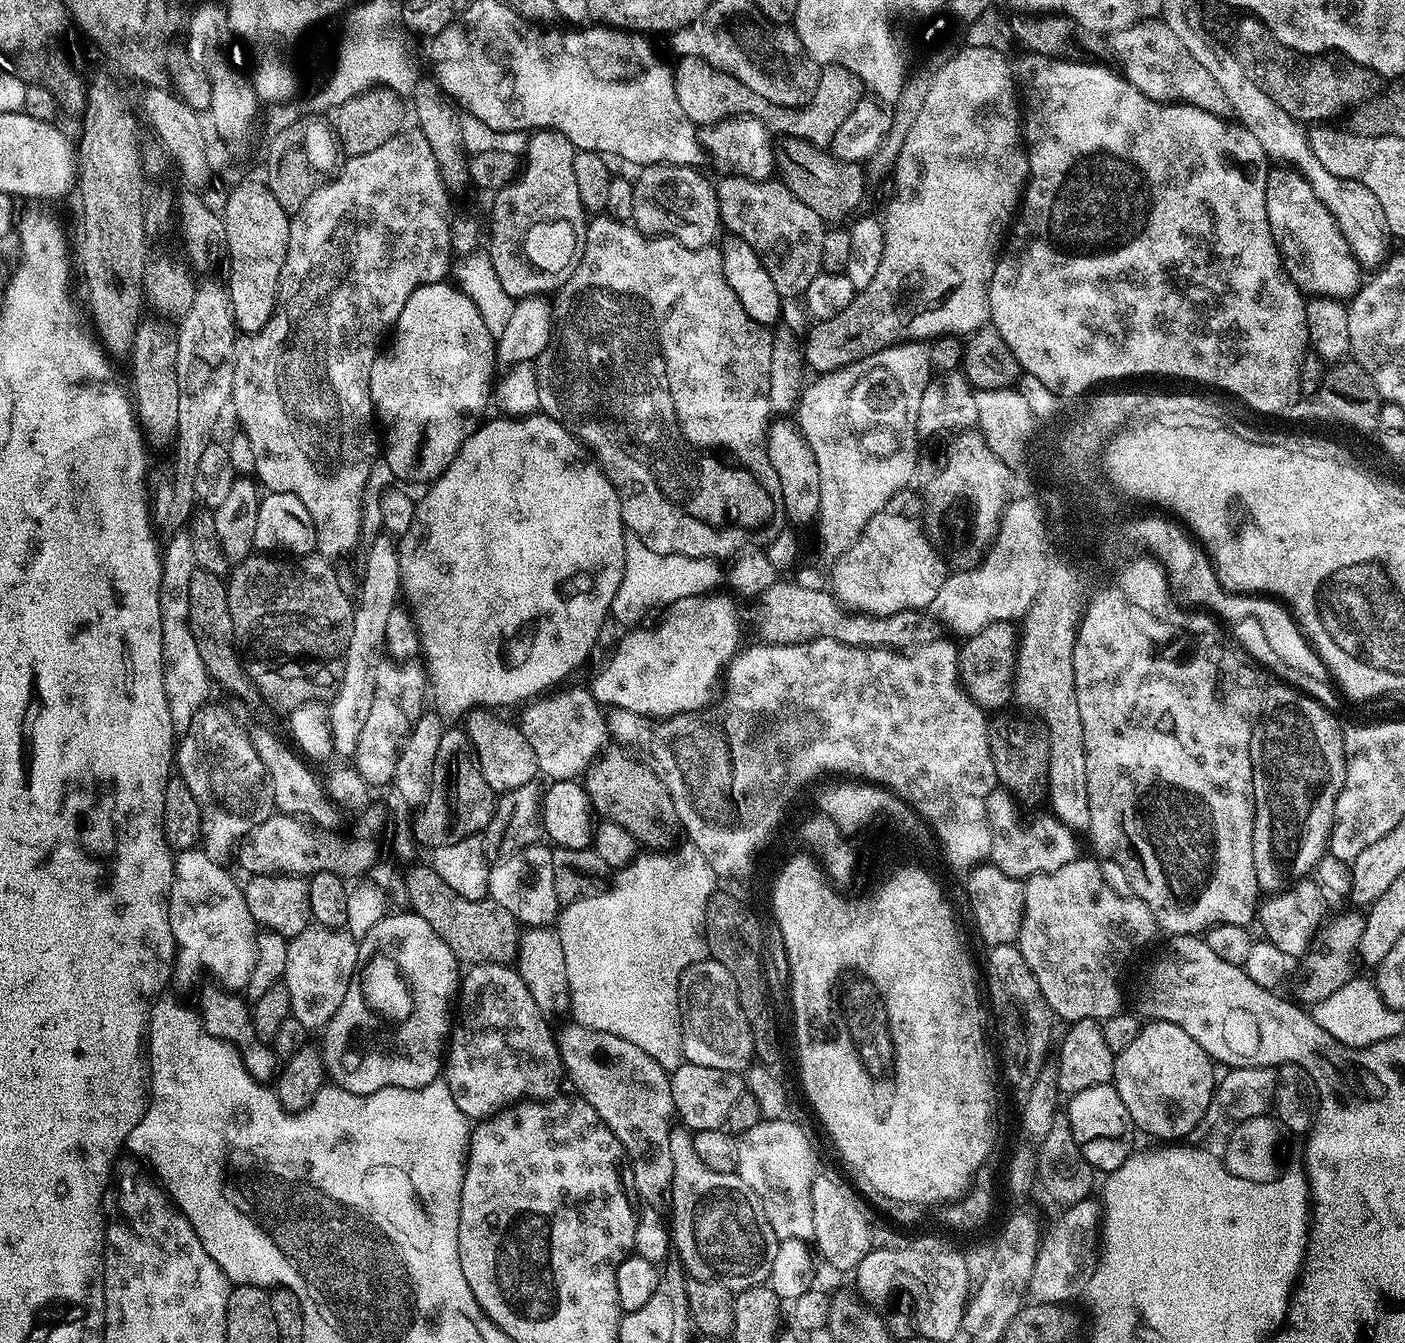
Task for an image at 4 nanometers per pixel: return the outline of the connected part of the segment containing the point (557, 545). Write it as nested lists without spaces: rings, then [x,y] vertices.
[[[543,414],[499,419],[489,419],[481,423],[480,427],[470,434],[470,438],[466,438],[448,469],[437,480],[427,485],[428,493],[422,498],[419,497],[416,505],[416,520],[412,529],[398,544],[403,587],[407,591],[409,588],[412,592],[425,592],[428,595],[424,626],[422,622],[422,656],[424,660],[428,659],[426,671],[430,677],[431,695],[432,692],[436,695],[434,711],[448,722],[459,721],[473,708],[481,706],[489,710],[500,710],[503,709],[503,704],[523,705],[563,685],[563,680],[591,654],[592,647],[604,628],[604,619],[609,619],[614,594],[618,594],[618,586],[622,586],[626,566],[626,529],[620,496],[607,473],[601,468],[600,461],[585,448],[584,442],[557,420]]]

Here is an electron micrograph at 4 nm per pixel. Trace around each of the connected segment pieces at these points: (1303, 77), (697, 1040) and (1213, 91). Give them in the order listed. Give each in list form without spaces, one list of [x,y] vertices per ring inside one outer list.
[[[1253,18],[1241,19],[1238,24],[1239,40],[1238,55],[1242,62],[1242,70],[1246,70],[1246,78],[1252,76],[1250,82],[1254,86],[1261,88],[1286,114],[1290,114],[1297,122],[1312,120],[1308,122],[1332,122],[1335,116],[1340,116],[1343,112],[1351,113],[1371,100],[1376,99],[1382,91],[1381,77],[1370,69],[1363,68],[1358,64],[1353,64],[1344,58],[1329,58],[1327,55],[1304,55],[1288,49],[1278,42],[1272,35],[1269,35],[1268,29],[1258,20]]]
[[[705,958],[692,964],[680,979],[680,1029],[682,1050],[687,1063],[714,1066],[714,1070],[743,1073],[753,1063],[756,1047],[740,1008],[740,999],[734,978],[726,966],[717,960]]]
[[[1163,19],[1138,21],[1110,36],[1110,52],[1116,55],[1119,71],[1142,94],[1166,104],[1198,106],[1215,116],[1227,117],[1230,109],[1218,82],[1190,55],[1190,50],[1166,26]]]

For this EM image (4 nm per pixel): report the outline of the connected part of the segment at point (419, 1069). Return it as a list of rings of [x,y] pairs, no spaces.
[[[411,910],[403,911],[394,914],[392,912],[382,917],[374,928],[358,941],[360,949],[358,950],[356,973],[346,990],[346,998],[342,998],[342,1006],[338,1006],[338,1014],[334,1014],[334,1018],[322,1032],[324,1035],[324,1044],[322,1043],[324,1067],[331,1083],[337,1088],[345,1088],[346,1091],[359,1096],[369,1096],[383,1088],[424,1088],[427,1084],[433,1084],[435,1080],[441,1079],[442,1076],[446,1045],[450,1040],[450,1025],[454,1020],[454,1001],[457,999],[462,979],[462,964],[452,953],[450,946],[446,946],[446,942],[442,942],[442,938],[434,934],[434,929],[430,926],[430,922],[426,922],[426,918],[422,918],[417,912]]]

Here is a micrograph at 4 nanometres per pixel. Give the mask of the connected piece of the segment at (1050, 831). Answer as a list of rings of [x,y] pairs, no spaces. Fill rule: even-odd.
[[[997,790],[988,799],[988,814],[993,825],[1004,824],[1004,837],[997,839],[992,846],[991,859],[1006,874],[1017,878],[1027,878],[1062,870],[1072,860],[1077,859],[1077,833],[1056,815],[1047,814],[1037,820],[1020,820],[1020,808],[1007,791]]]

